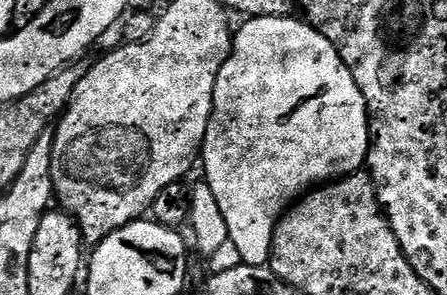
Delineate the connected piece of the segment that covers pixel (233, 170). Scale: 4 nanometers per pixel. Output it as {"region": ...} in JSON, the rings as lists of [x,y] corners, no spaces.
{"region":[[[256,16],[245,21],[242,29],[232,36],[230,56],[218,75],[214,91],[214,113],[210,115],[210,125],[206,131],[206,140],[202,143],[200,164],[206,167],[204,182],[216,194],[216,203],[220,205],[220,214],[224,214],[224,222],[228,222],[230,240],[236,244],[242,263],[248,266],[266,266],[270,262],[270,247],[274,237],[274,228],[282,219],[284,210],[289,209],[303,194],[315,186],[321,186],[335,178],[349,176],[361,169],[366,163],[366,151],[370,145],[370,120],[366,116],[366,103],[360,94],[360,86],[352,78],[348,66],[340,58],[340,54],[320,34],[306,23],[305,19],[294,20],[290,16]]]}

